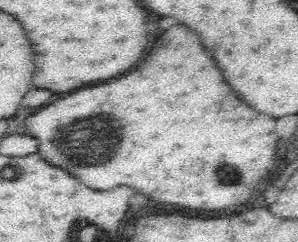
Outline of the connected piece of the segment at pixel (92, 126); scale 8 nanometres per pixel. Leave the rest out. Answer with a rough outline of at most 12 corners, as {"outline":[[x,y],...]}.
{"outline":[[200,38],[24,120],[92,190],[244,204],[276,120]]}

